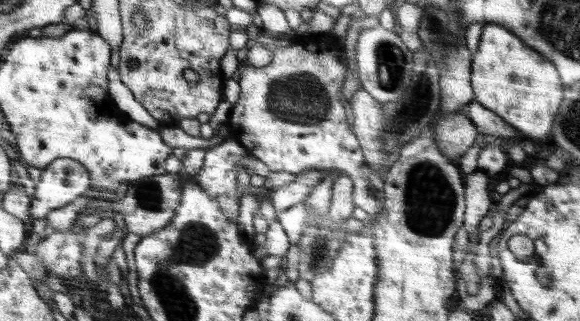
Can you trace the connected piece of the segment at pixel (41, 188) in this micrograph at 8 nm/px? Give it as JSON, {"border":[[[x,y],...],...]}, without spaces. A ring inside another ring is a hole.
{"border":[[[71,158],[56,159],[48,167],[41,169],[41,177],[35,185],[34,198],[30,201],[30,219],[22,219],[24,224],[31,226],[33,221],[44,219],[52,210],[62,208],[82,196],[91,189],[90,175],[86,167]]]}

